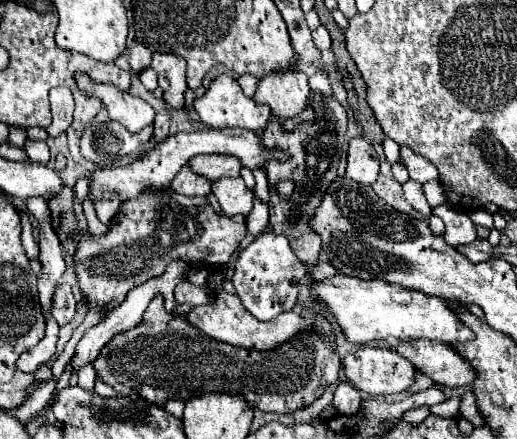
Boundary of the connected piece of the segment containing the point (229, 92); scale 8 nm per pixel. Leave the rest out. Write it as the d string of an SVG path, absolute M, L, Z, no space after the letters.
M217 76L213 80L213 84L207 88L205 96L195 98L193 102L195 112L201 116L201 122L205 128L215 128L215 130L223 130L223 128L243 128L243 130L251 130L251 132L263 132L267 126L267 120L271 116L271 108L257 104L255 100L247 98L237 80L233 76Z

